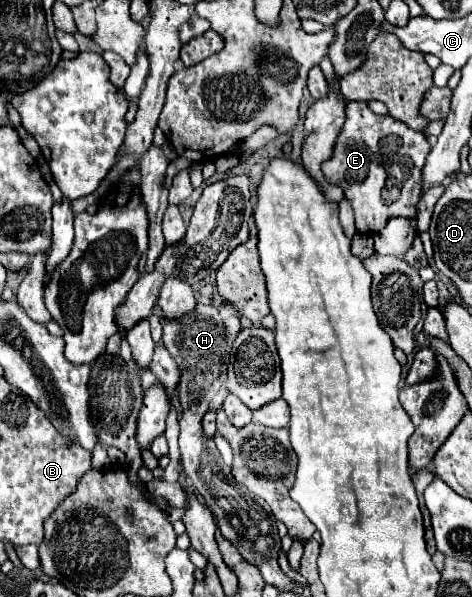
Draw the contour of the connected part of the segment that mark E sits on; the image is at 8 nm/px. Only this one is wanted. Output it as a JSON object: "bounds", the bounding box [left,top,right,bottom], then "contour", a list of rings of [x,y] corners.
{"bounds":[323,102,431,234],"contour":[[[349,102],[347,120],[337,136],[333,154],[323,162],[323,176],[329,184],[343,188],[355,210],[357,230],[375,234],[391,216],[415,216],[415,206],[421,198],[421,168],[429,150],[431,146],[421,132],[371,112],[367,102]]]}

